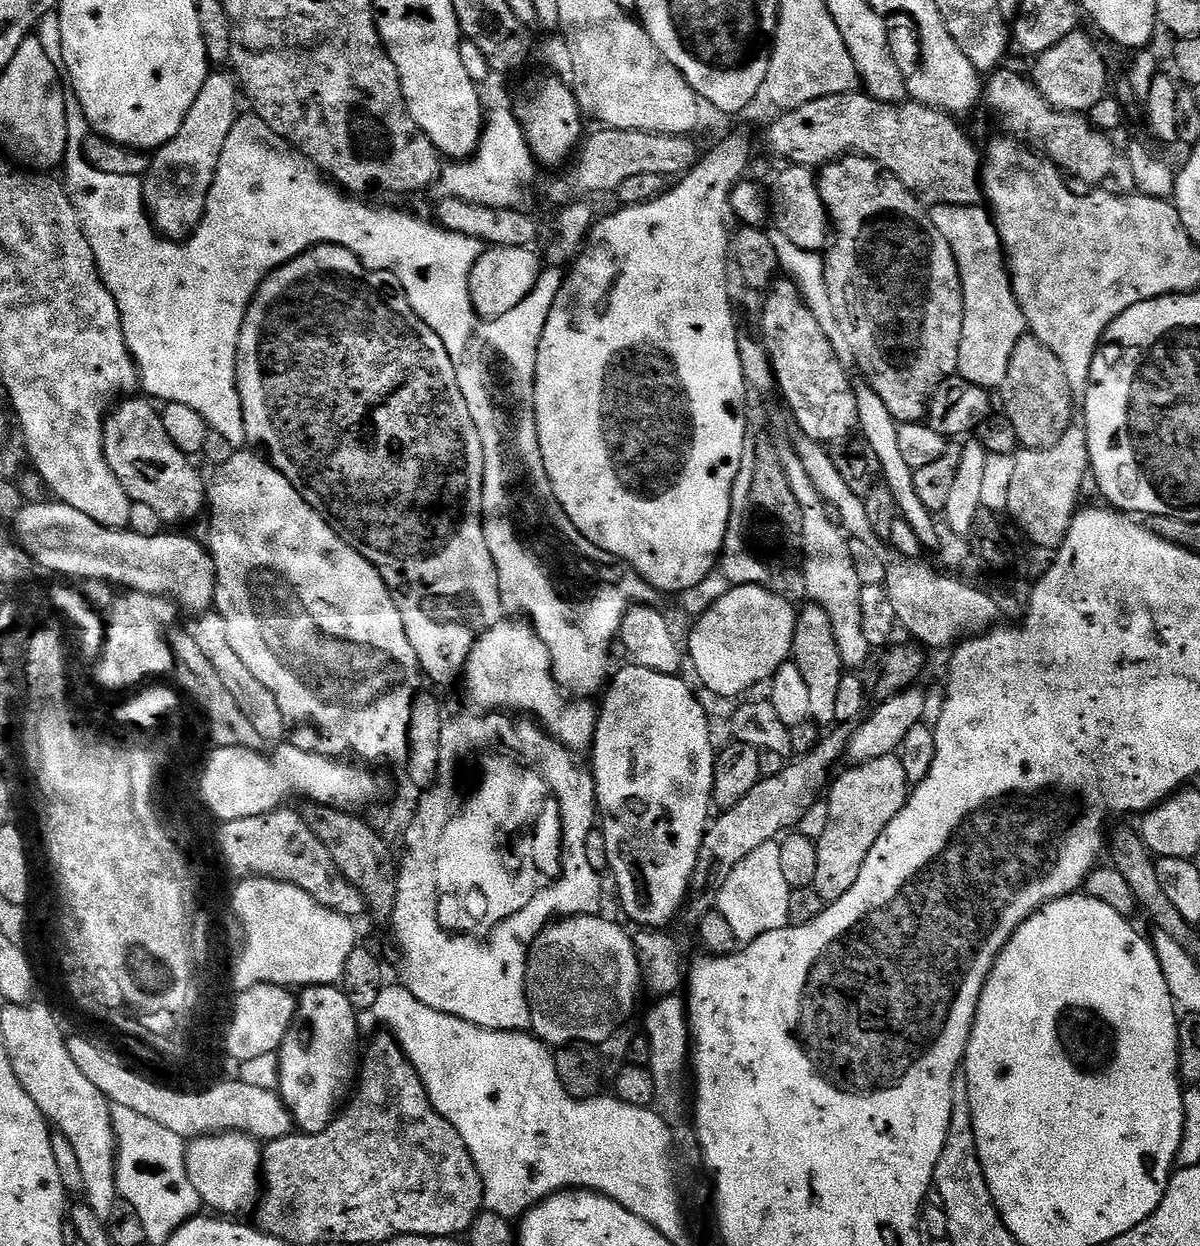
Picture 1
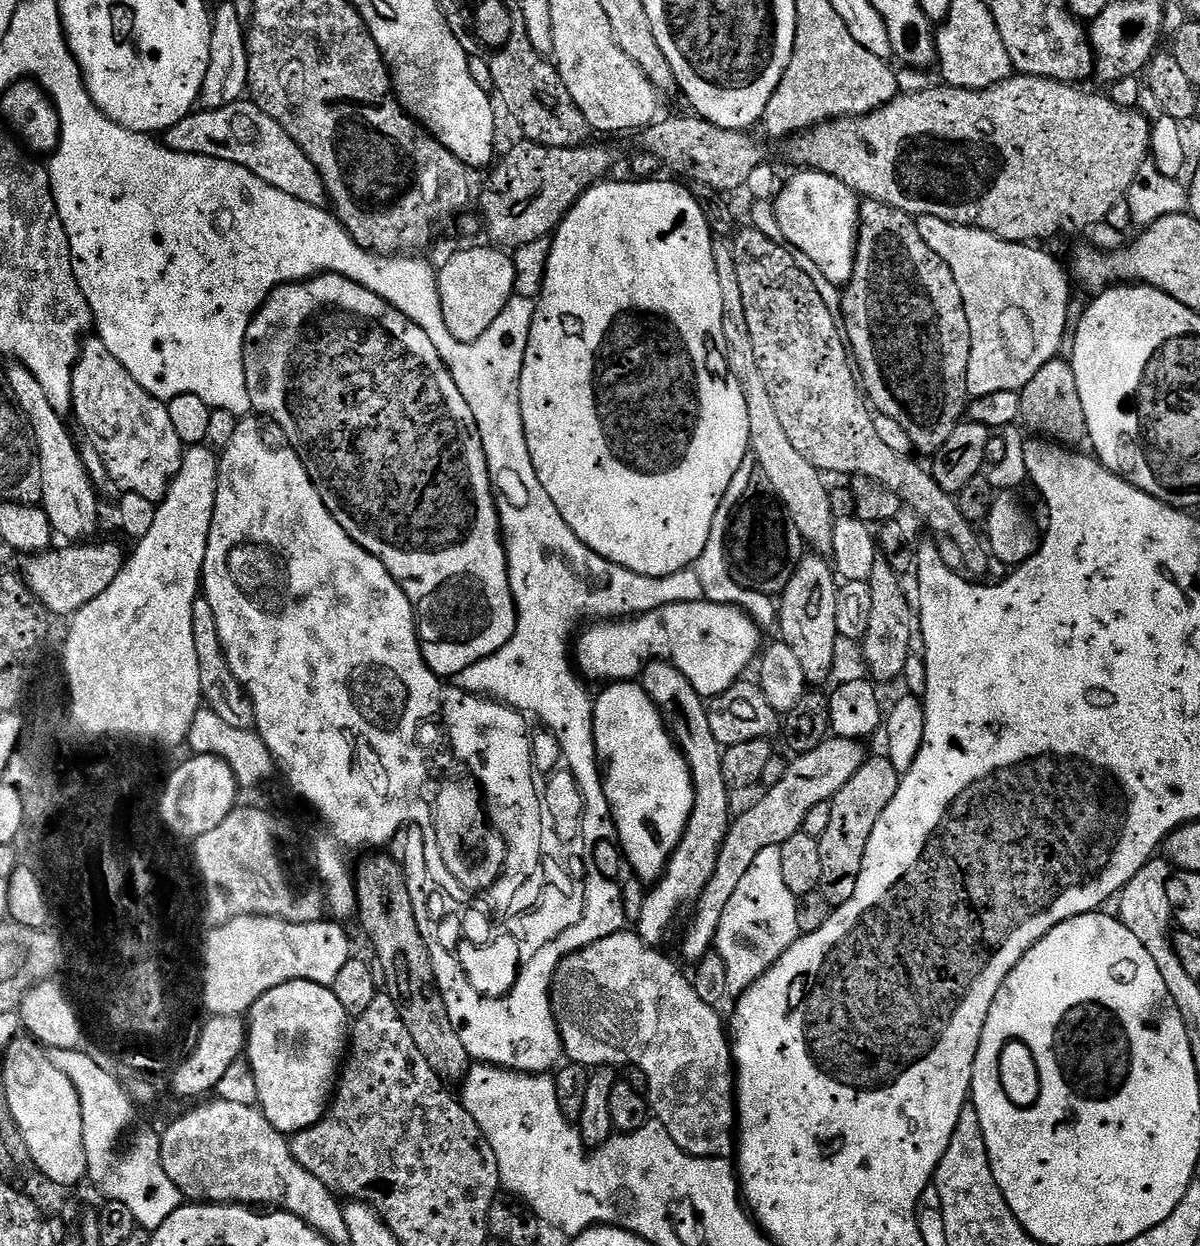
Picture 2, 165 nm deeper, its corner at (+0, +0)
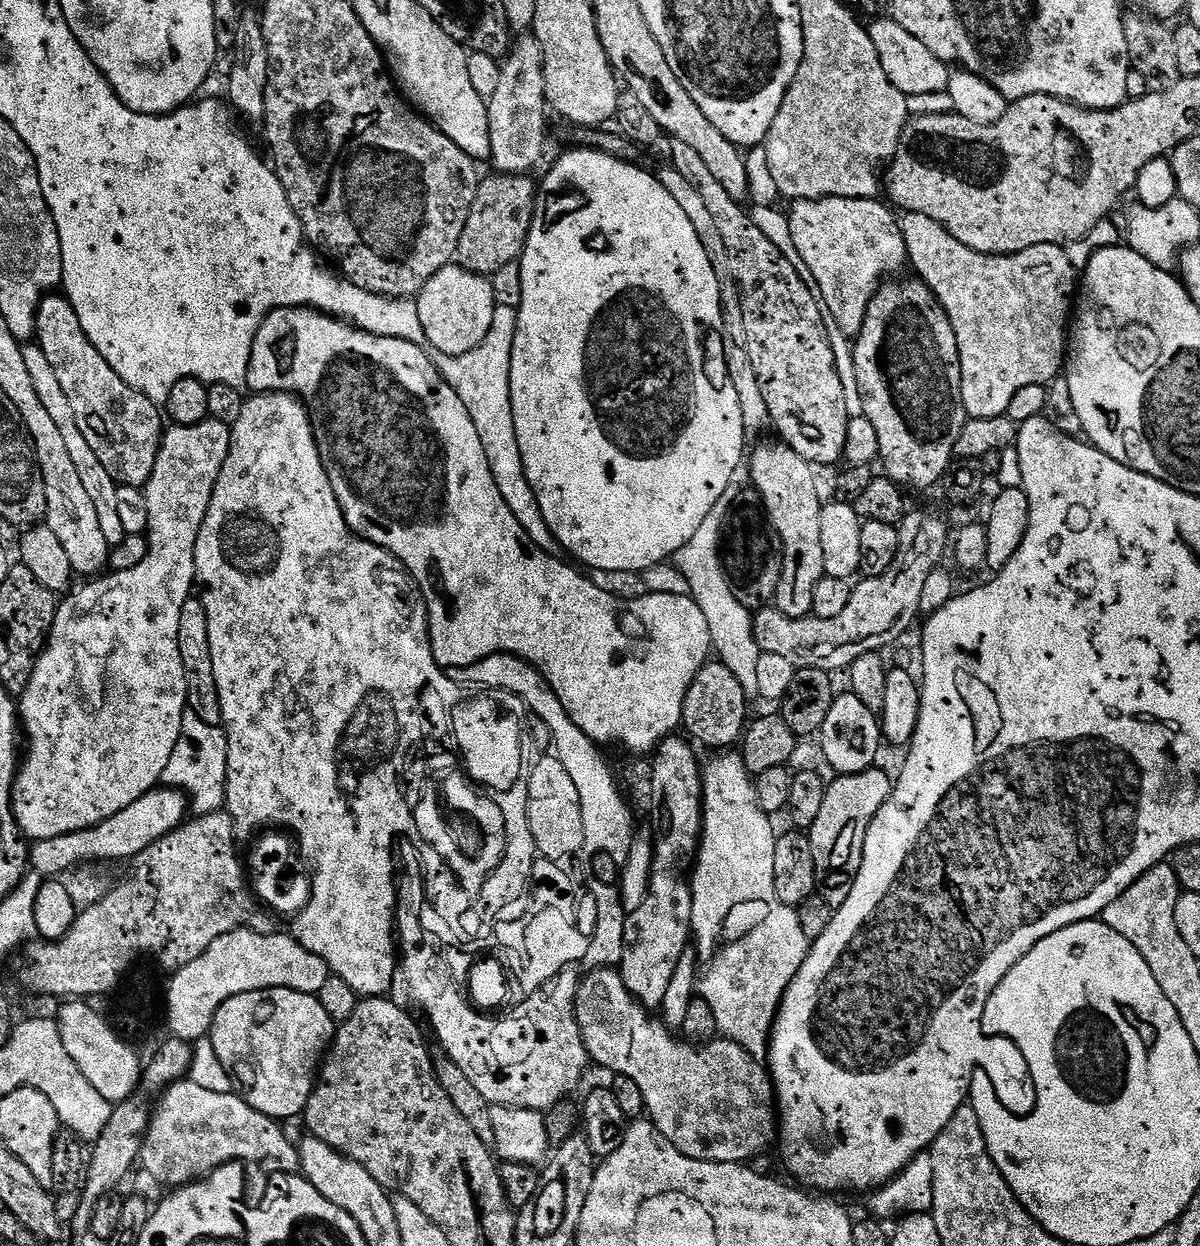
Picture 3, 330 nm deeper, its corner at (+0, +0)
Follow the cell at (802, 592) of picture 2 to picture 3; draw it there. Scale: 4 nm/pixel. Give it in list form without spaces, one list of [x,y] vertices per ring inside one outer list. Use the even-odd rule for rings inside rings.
[[[783,442],[764,444],[752,456],[751,487],[759,492],[768,521],[780,536],[784,547],[782,578],[778,582],[774,606],[795,620],[812,615],[814,589],[824,576],[822,562],[822,518],[820,488],[816,485],[817,469],[806,458],[794,454]]]

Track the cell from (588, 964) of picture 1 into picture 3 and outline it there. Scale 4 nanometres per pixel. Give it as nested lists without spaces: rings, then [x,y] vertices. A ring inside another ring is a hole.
[[[615,967],[595,968],[589,976],[584,977],[580,982],[580,989],[576,995],[576,1021],[580,1023],[584,1045],[588,1051],[589,1061],[593,1065],[601,1064],[604,1068],[609,1068],[609,1073],[626,1078],[634,1078],[634,1083],[642,1089],[642,1098],[646,1098],[646,1112],[652,1121],[652,1125],[674,1145],[679,1152],[686,1154],[686,1158],[694,1158],[702,1162],[730,1162],[731,1164],[742,1164],[752,1162],[759,1152],[764,1152],[768,1148],[768,1143],[775,1141],[778,1136],[778,1116],[774,1111],[774,1085],[769,1069],[759,1060],[755,1060],[744,1047],[733,1040],[717,1038],[708,1044],[697,1047],[697,1045],[673,1034],[663,1019],[657,1018],[649,1009],[645,1008],[639,1000],[636,1000],[626,990],[626,982],[620,976]]]

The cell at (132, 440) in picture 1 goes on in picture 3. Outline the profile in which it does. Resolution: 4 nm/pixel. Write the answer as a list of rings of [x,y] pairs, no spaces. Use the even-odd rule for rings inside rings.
[[[49,294],[44,297],[36,312],[36,333],[40,349],[46,358],[50,358],[54,375],[62,390],[66,390],[66,398],[70,398],[78,427],[82,429],[86,442],[90,442],[94,454],[98,454],[102,466],[110,470],[117,485],[143,488],[150,474],[154,474],[158,450],[166,431],[161,405],[118,378],[110,362],[106,362],[86,338],[86,330],[82,330],[82,322],[78,322],[78,314],[74,314],[74,306],[67,296]]]

